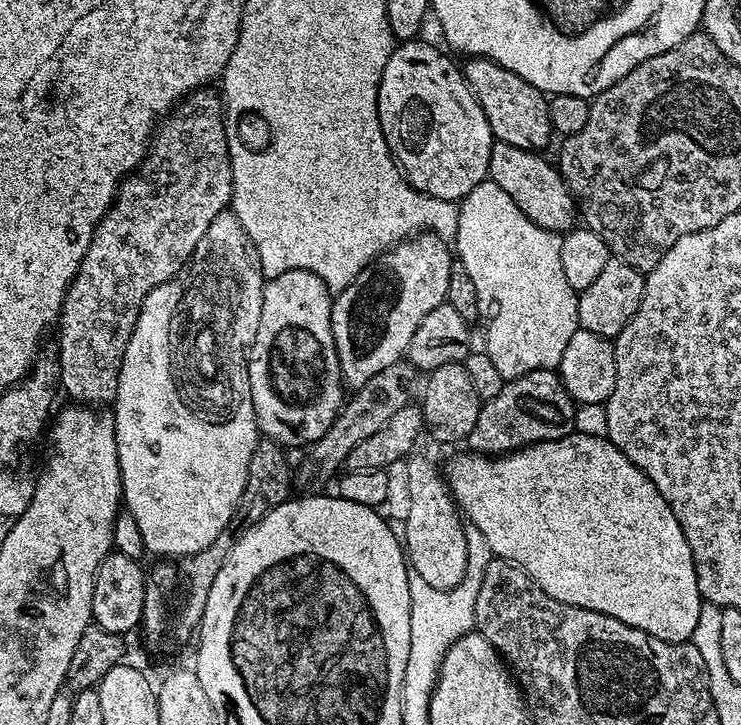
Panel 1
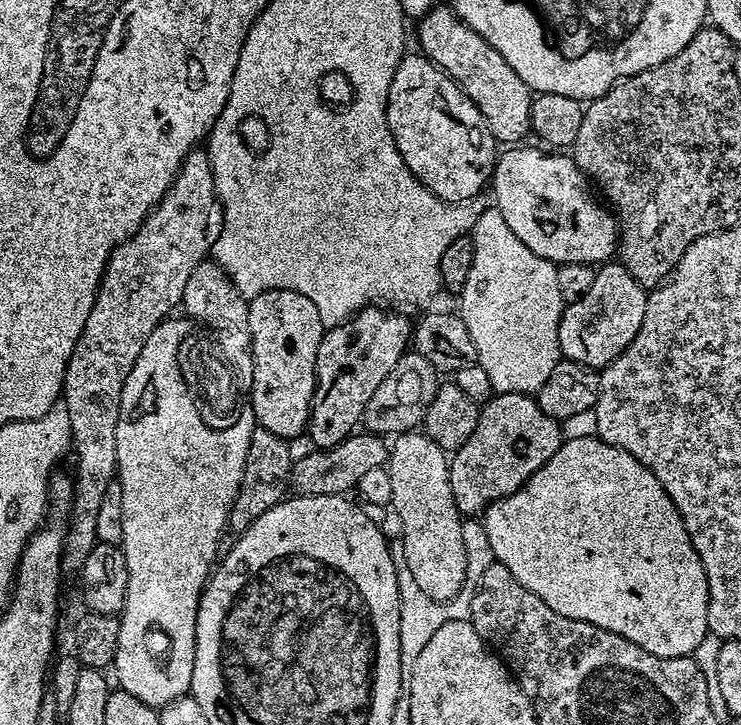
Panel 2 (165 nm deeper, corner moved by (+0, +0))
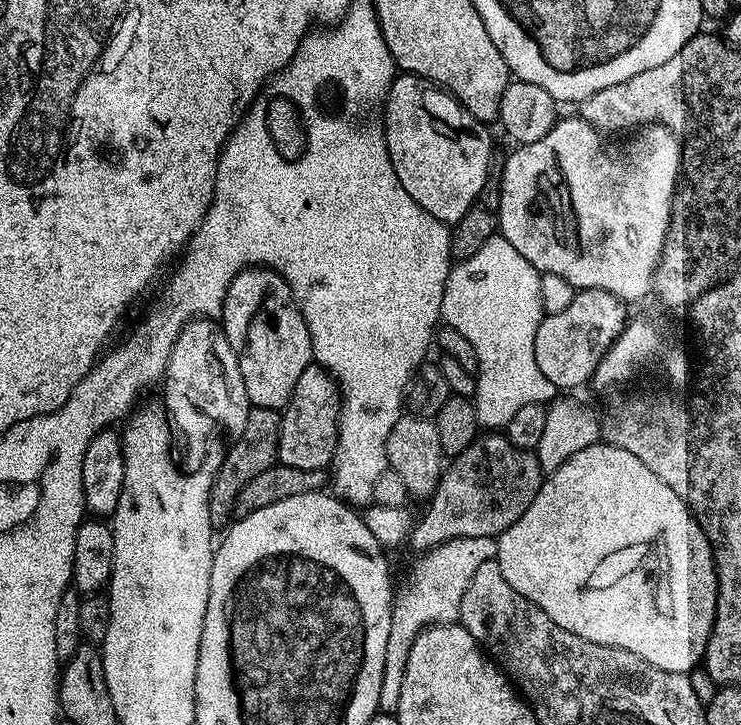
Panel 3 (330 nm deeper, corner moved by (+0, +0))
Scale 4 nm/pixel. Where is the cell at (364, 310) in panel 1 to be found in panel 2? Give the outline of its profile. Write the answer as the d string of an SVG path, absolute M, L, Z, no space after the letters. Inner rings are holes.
M362 310L351 320L346 320L337 328L327 329L318 346L316 359L316 389L312 395L312 408L308 412L306 436L313 440L315 447L320 450L333 448L347 436L353 435L355 424L359 425L364 419L364 411L374 398L374 390L382 386L382 378L394 370L394 366L402 359L410 344L410 336L396 320L387 320L380 312Z

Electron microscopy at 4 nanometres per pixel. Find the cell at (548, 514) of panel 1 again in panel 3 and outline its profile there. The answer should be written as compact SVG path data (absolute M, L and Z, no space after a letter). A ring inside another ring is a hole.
M597 442L586 446L586 450L578 450L578 454L570 454L558 470L547 473L538 494L530 506L526 506L526 514L522 514L522 518L518 518L518 522L514 522L514 526L496 540L496 561L502 570L502 578L506 578L518 594L525 596L531 604L537 604L549 618L558 622L558 626L562 626L562 630L570 630L570 634L578 634L578 638L586 638L586 642L630 650L630 654L638 654L638 658L671 672L691 673L701 663L716 617L716 562L712 559L712 547L686 502L682 502L682 498L678 498L678 494L674 494L674 490L670 490L654 470L638 462L630 450Z

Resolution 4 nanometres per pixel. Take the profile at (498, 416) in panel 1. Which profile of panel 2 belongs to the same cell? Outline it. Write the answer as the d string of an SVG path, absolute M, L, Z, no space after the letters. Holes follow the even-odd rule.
M502 392L493 395L492 399L487 400L480 409L478 426L474 426L474 434L466 438L466 442L450 460L448 473L457 510L465 517L472 518L483 513L496 501L514 494L560 449L561 443L561 421L542 414L540 407L529 393Z

